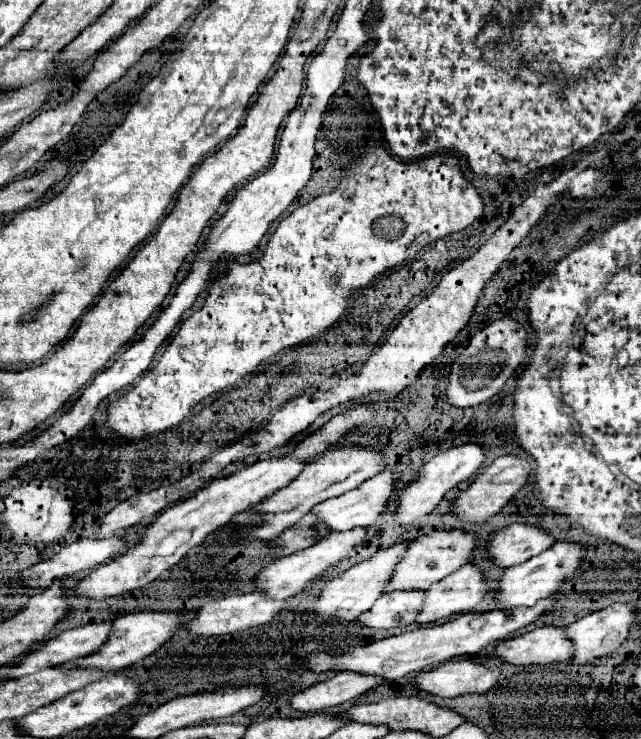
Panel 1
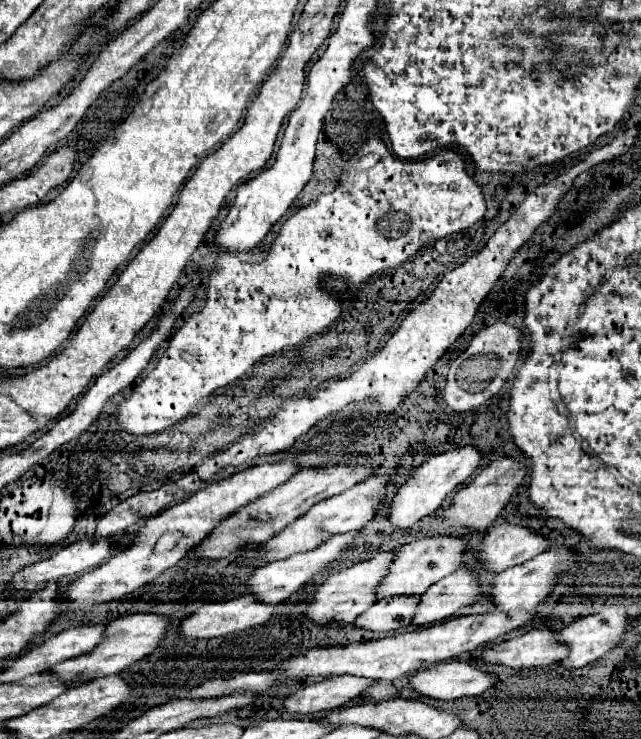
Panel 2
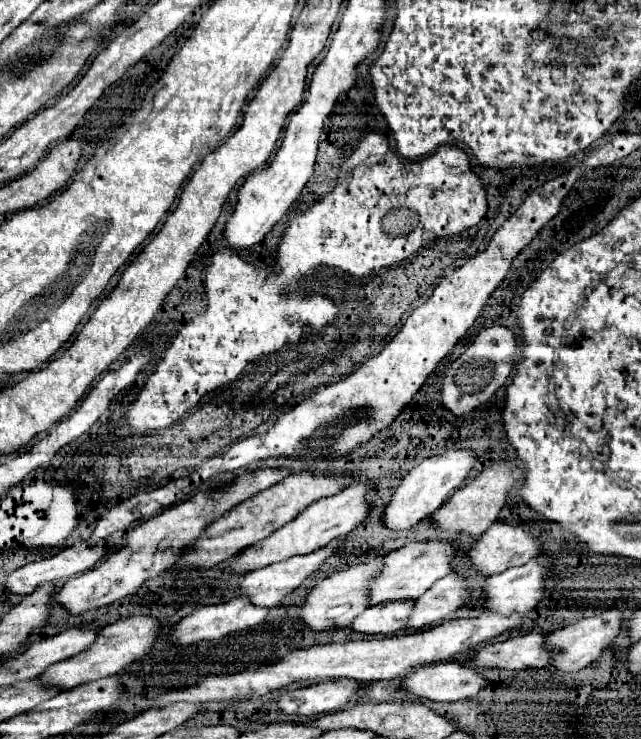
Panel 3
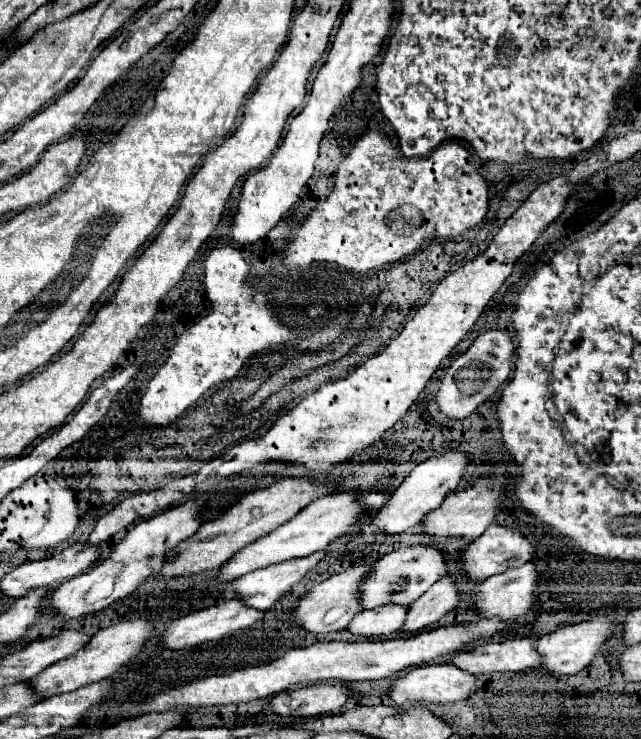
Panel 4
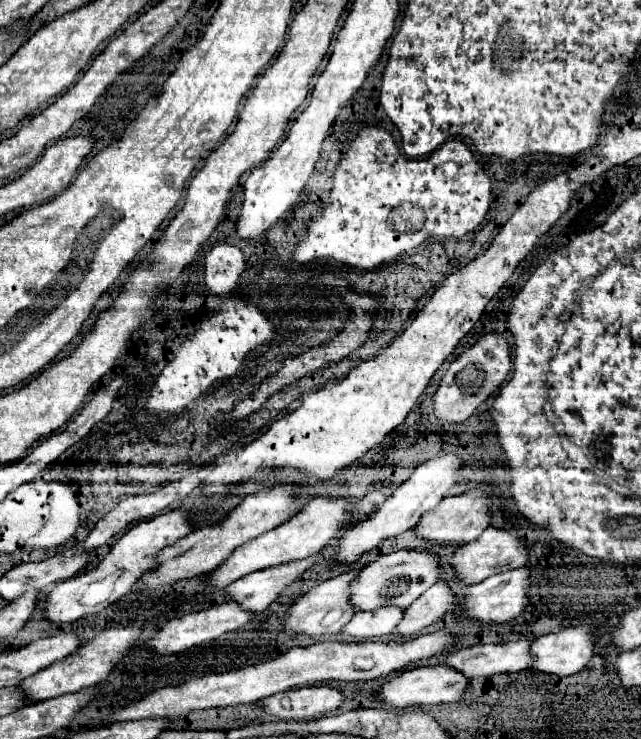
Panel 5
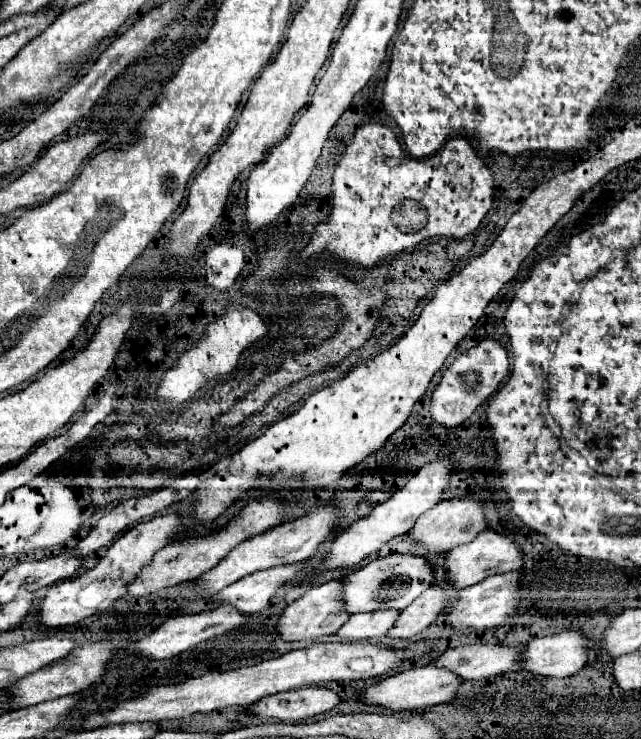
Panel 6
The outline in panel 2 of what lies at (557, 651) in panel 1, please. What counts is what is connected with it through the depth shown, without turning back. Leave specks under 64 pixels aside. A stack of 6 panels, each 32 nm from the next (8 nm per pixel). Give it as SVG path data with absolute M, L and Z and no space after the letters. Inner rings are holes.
M530 630L522 636L484 648L478 656L484 664L502 664L506 668L546 666L562 660L568 654L566 644L556 642L554 630Z

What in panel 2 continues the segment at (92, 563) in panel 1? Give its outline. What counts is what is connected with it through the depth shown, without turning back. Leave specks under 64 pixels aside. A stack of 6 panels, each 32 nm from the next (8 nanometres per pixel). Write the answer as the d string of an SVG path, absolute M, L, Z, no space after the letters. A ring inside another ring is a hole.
M80 540L80 542L74 542L74 544L70 544L70 546L64 546L58 554L50 556L48 560L42 560L42 562L36 562L36 564L30 564L30 566L18 570L18 572L10 578L10 584L12 584L14 590L36 592L36 590L44 588L48 582L58 582L60 578L76 576L76 574L82 574L82 572L86 572L86 570L96 568L98 564L102 564L104 560L108 560L114 552L118 552L118 548L114 548L108 540Z

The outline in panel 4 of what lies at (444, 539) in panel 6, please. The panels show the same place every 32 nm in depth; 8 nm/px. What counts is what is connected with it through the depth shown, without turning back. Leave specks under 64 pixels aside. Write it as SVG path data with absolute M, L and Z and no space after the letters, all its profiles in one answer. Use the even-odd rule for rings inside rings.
M486 476L476 480L476 484L468 490L450 494L444 498L444 502L428 512L428 516L424 516L422 520L422 532L430 534L430 536L440 536L440 538L466 538L466 540L474 540L478 538L492 522L498 510L498 504L504 496L504 484L508 480L502 476Z

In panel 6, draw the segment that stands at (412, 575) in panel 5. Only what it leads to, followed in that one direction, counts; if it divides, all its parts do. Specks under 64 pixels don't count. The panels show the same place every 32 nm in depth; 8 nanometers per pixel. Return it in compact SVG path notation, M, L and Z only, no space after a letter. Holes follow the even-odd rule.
M390 554L384 558L376 558L368 562L366 566L360 566L348 572L342 578L344 590L340 594L340 600L344 604L344 612L348 614L376 612L376 610L404 610L426 588L432 586L432 580L434 580L434 572L426 558Z

